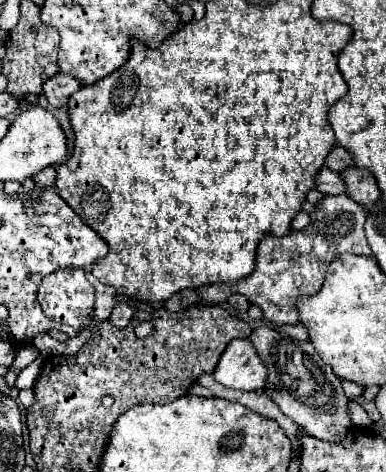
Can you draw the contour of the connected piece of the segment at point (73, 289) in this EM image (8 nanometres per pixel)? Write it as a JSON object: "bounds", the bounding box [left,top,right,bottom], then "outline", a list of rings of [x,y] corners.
{"bounds":[37,269,95,331],"outline":[[[61,269],[47,275],[39,285],[37,299],[47,317],[57,317],[77,331],[83,329],[83,323],[95,321],[91,317],[95,291],[83,269]]]}

